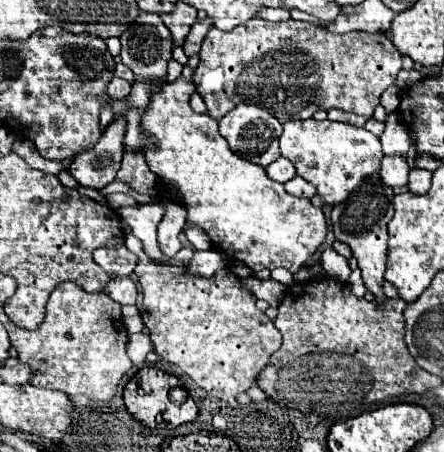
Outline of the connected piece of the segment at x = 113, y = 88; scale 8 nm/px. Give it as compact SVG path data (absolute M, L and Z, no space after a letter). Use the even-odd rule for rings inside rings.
M112 78L110 84L108 84L108 94L112 98L126 98L130 94L130 82L128 80L122 80L122 78Z

